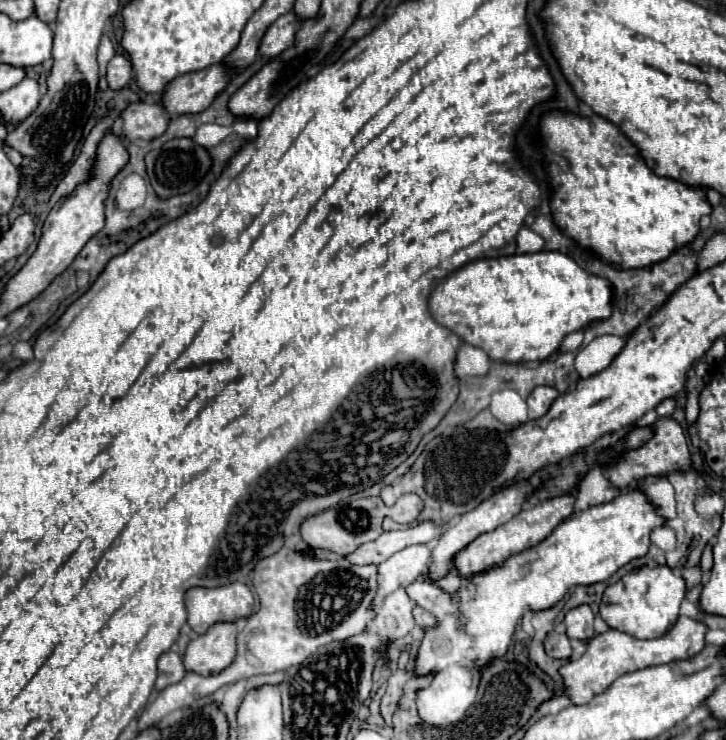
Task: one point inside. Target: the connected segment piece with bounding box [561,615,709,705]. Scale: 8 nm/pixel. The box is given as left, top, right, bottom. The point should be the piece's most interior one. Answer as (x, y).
(608, 656)

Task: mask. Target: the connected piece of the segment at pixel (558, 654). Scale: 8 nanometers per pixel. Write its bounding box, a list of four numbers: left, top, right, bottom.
[543,631,571,659]

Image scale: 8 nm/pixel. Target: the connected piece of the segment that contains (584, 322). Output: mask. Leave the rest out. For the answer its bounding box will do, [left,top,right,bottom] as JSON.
[429,251,611,361]

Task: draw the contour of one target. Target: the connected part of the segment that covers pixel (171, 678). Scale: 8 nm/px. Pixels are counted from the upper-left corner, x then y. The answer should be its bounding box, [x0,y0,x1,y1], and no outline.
[157,651,185,689]

